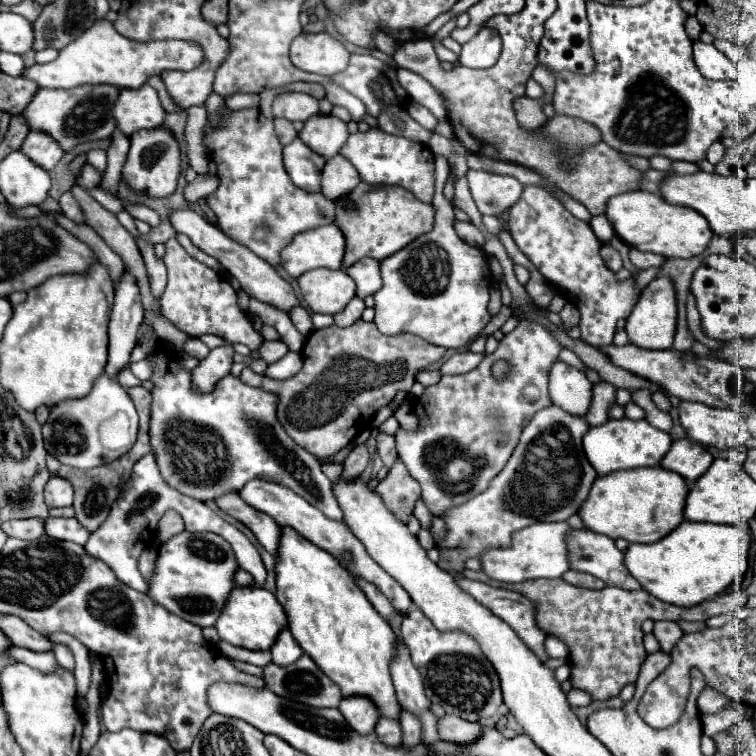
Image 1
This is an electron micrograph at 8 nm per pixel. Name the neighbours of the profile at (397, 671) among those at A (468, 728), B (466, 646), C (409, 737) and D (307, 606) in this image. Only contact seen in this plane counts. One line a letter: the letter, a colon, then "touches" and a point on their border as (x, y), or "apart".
A: touches (437, 730)
B: touches (417, 671)
C: touches (417, 719)
D: touches (392, 679)

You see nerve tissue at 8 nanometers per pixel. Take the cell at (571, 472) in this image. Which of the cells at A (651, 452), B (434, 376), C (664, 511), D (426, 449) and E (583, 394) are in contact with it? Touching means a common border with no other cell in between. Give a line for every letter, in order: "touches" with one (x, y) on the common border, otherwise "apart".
A: touches (585, 453)
B: apart
C: touches (588, 495)
D: touches (503, 466)
E: touches (567, 411)

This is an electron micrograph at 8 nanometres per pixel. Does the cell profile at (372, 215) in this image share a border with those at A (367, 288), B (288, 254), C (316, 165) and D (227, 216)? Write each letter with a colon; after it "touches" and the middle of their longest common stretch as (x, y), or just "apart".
A: touches (361, 258)
B: touches (345, 242)
C: apart
D: touches (334, 212)

